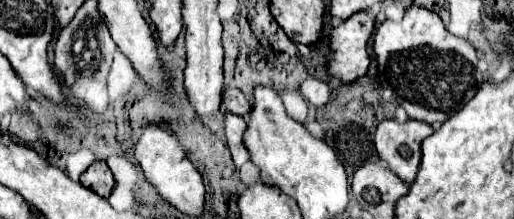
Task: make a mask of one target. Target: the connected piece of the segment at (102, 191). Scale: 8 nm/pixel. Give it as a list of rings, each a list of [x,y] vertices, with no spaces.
[[[94,162],[82,176],[80,176],[80,182],[86,186],[86,188],[90,188],[90,190],[94,190],[96,194],[100,194],[100,196],[104,196],[104,198],[108,198],[110,196],[110,192],[112,192],[112,188],[114,188],[114,176],[112,176],[112,172],[110,172],[110,168],[108,168],[108,164],[106,162]]]

